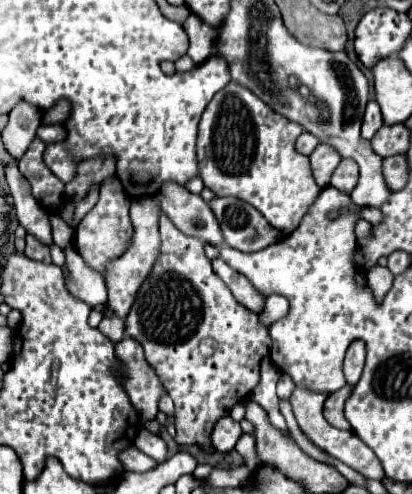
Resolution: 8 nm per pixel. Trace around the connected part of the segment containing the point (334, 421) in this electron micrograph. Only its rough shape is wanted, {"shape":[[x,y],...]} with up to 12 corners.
{"shape":[[353,385],[331,393],[323,415],[337,429],[351,429],[343,405]]}

